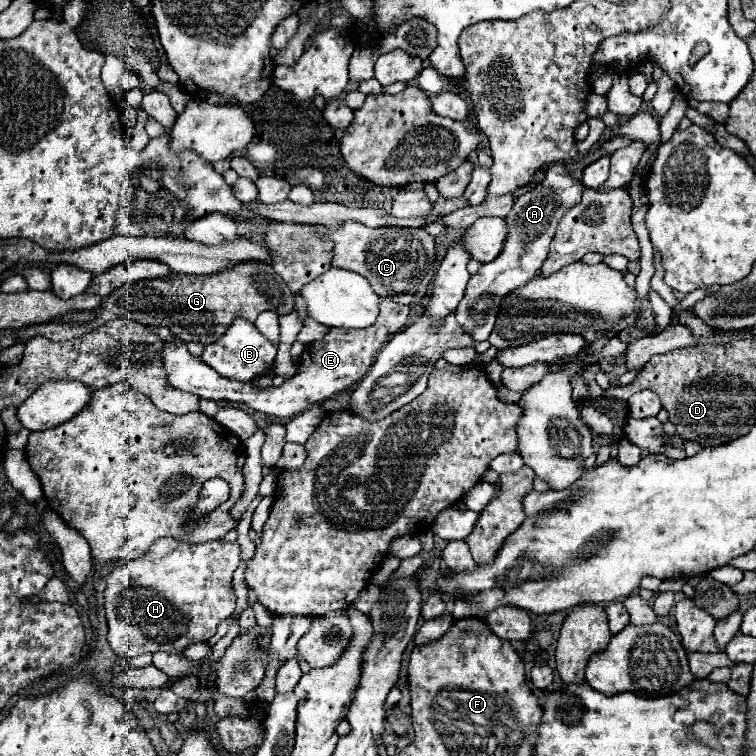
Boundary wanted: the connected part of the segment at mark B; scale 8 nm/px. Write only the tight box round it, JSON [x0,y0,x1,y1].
[198,318,278,382]

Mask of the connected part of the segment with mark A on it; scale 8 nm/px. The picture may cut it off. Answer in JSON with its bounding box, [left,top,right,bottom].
[454,162,584,342]

